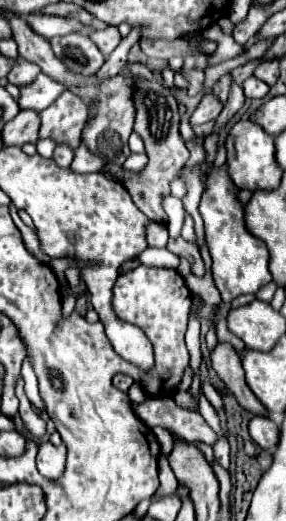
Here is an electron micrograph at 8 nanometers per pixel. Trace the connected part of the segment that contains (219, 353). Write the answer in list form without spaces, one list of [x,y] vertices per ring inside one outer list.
[[[217,344],[211,352],[211,366],[219,374],[219,378],[225,382],[229,392],[237,398],[241,408],[257,414],[257,416],[269,416],[265,406],[255,398],[255,394],[249,390],[245,382],[245,372],[241,366],[241,360],[233,346],[229,344]]]

